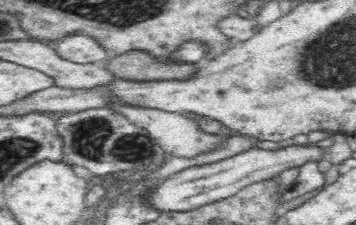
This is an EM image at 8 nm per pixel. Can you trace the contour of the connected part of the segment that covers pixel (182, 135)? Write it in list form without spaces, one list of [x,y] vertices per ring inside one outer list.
[[[118,105],[114,108],[123,114],[131,124],[144,128],[149,136],[160,143],[160,148],[174,157],[193,159],[198,155],[203,155],[215,151],[221,147],[228,139],[222,134],[208,134],[199,128],[192,118],[182,115],[182,112],[166,112],[165,110],[140,108],[128,105]]]

